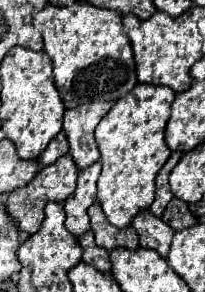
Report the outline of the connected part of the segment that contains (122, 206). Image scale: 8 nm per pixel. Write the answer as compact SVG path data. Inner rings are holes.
M137 84L127 96L115 102L95 130L103 164L97 182L97 198L107 220L117 228L129 226L135 214L147 210L153 202L155 176L171 154L169 146L165 144L165 126L173 100L175 92L167 86Z

